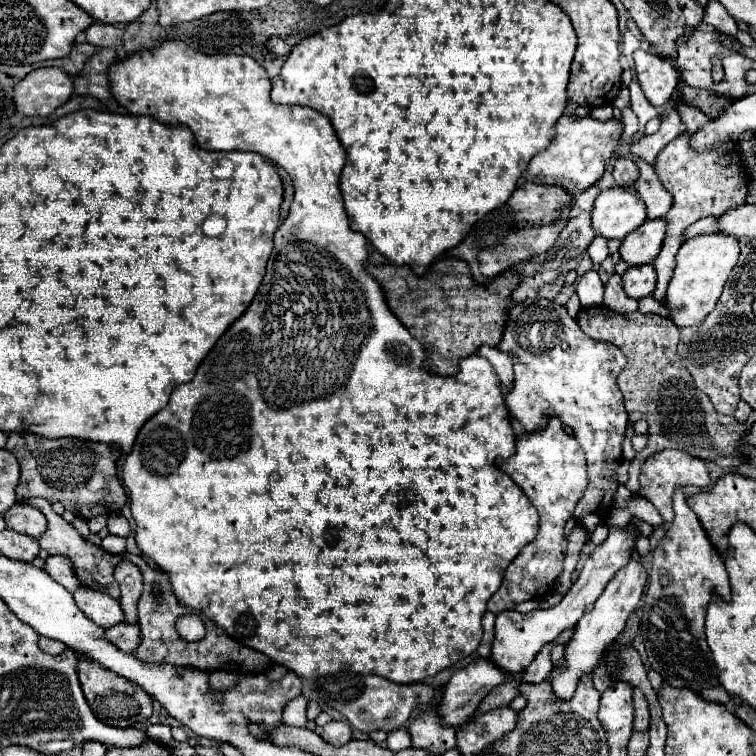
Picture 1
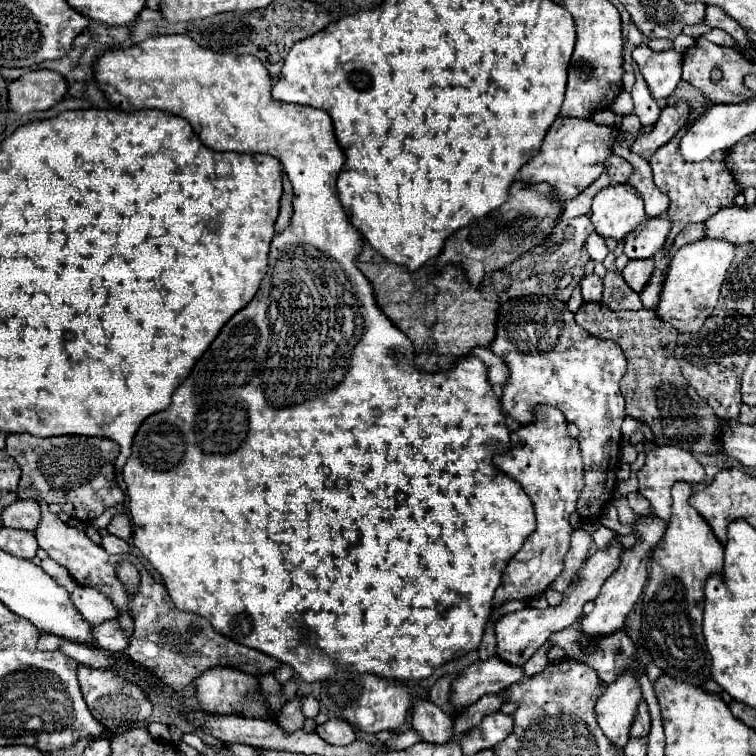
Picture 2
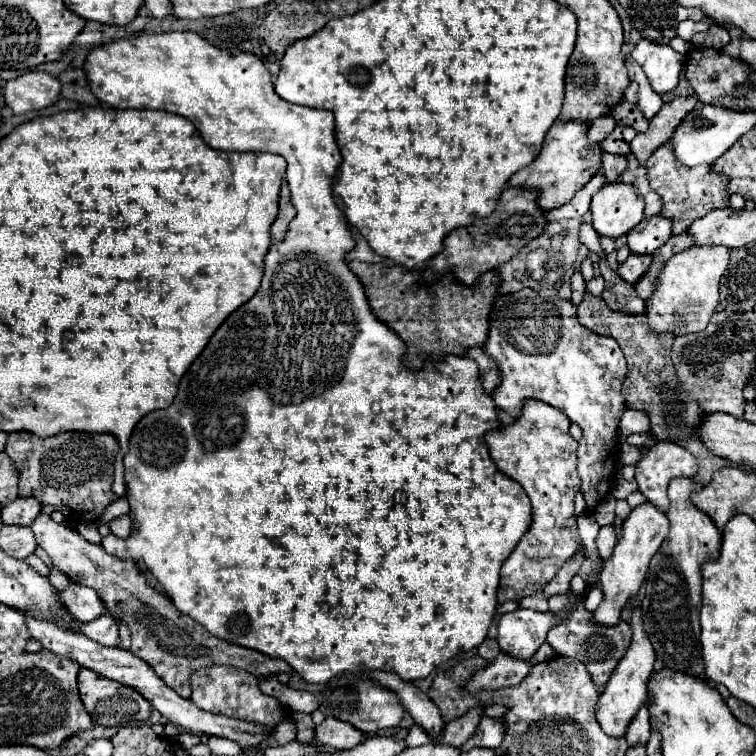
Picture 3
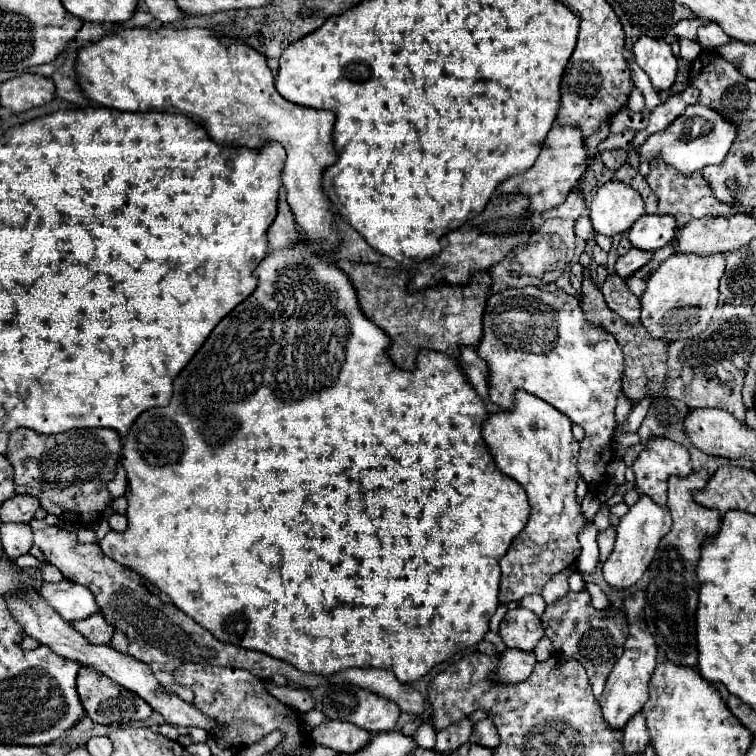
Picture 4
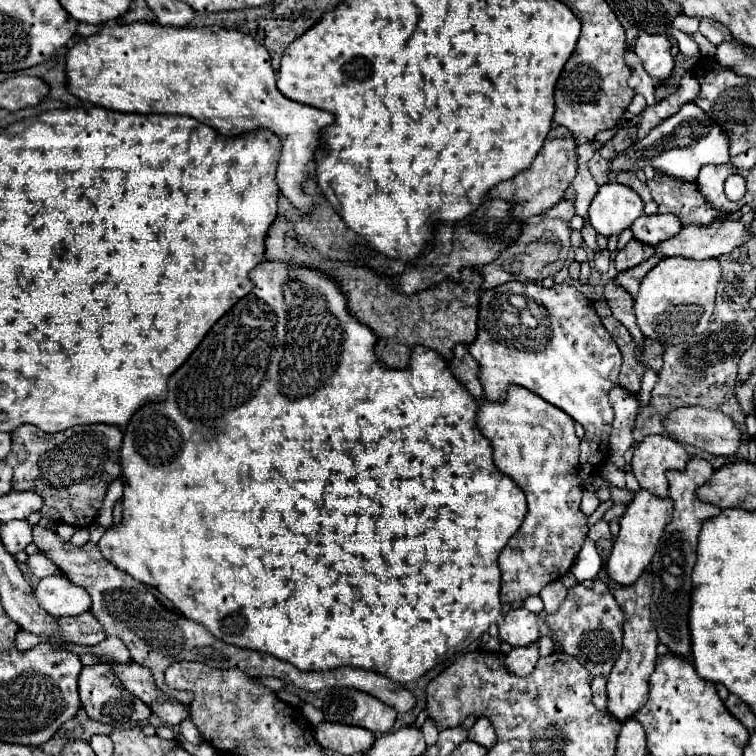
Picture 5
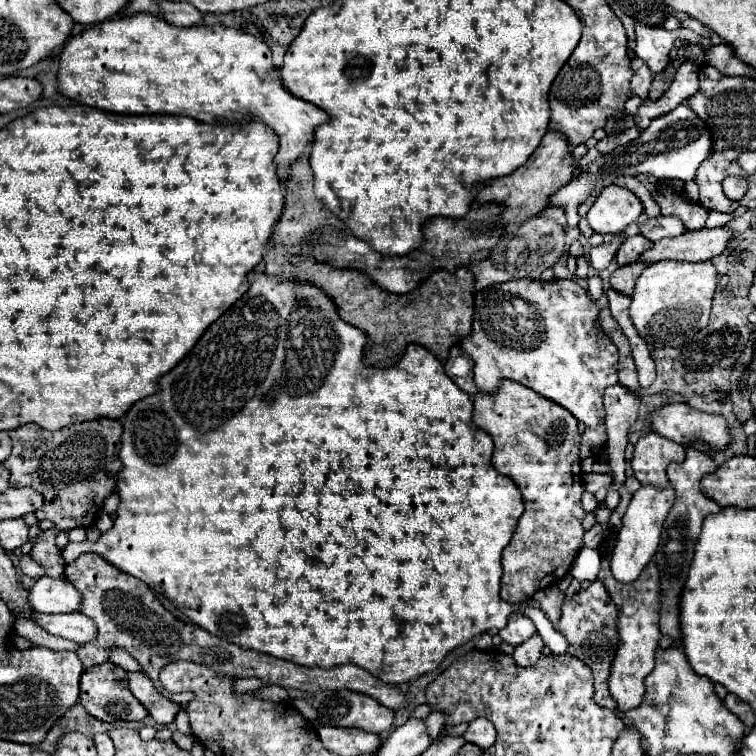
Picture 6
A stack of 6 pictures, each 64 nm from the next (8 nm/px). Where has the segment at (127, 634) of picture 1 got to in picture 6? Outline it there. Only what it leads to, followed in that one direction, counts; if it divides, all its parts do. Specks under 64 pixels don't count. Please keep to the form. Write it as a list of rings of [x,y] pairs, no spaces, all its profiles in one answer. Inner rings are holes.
[[[32,612],[32,620],[42,626],[46,632],[54,636],[62,636],[68,640],[74,640],[78,644],[92,640],[96,636],[96,626],[92,620],[80,612],[70,612],[70,614],[40,614]]]

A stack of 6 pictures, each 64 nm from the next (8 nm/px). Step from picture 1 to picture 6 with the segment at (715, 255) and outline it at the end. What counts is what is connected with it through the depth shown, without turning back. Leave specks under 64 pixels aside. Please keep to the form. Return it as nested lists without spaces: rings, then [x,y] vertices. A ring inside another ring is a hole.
[[[656,262],[642,270],[630,296],[630,318],[634,328],[650,348],[684,344],[708,324],[712,296],[716,288],[716,268],[710,262]]]

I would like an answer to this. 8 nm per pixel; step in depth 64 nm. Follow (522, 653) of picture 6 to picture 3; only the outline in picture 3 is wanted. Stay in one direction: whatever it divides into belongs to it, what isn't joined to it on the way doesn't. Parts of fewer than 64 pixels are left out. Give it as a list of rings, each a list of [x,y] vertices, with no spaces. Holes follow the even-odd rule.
[[[502,652],[486,668],[482,668],[482,672],[472,676],[472,688],[496,690],[496,688],[504,688],[504,686],[516,686],[528,676],[530,668],[532,668],[530,660],[520,660],[510,654],[506,656]]]

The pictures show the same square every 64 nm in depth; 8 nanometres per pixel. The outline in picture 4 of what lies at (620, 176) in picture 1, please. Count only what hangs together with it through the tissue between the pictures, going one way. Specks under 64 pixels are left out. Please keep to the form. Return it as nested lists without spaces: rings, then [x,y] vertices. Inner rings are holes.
[[[618,148],[618,150],[604,150],[604,152],[600,154],[600,158],[602,158],[602,162],[604,162],[610,170],[618,170],[618,168],[626,162],[628,152],[626,152],[624,148]]]

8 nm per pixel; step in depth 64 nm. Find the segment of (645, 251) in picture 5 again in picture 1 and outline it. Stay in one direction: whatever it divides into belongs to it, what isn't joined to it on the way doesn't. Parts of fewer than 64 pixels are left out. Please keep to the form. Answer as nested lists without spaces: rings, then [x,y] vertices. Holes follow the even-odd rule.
[[[642,264],[642,266],[630,266],[626,268],[624,276],[624,290],[628,296],[640,300],[642,296],[654,292],[656,286],[656,270],[652,264]]]

